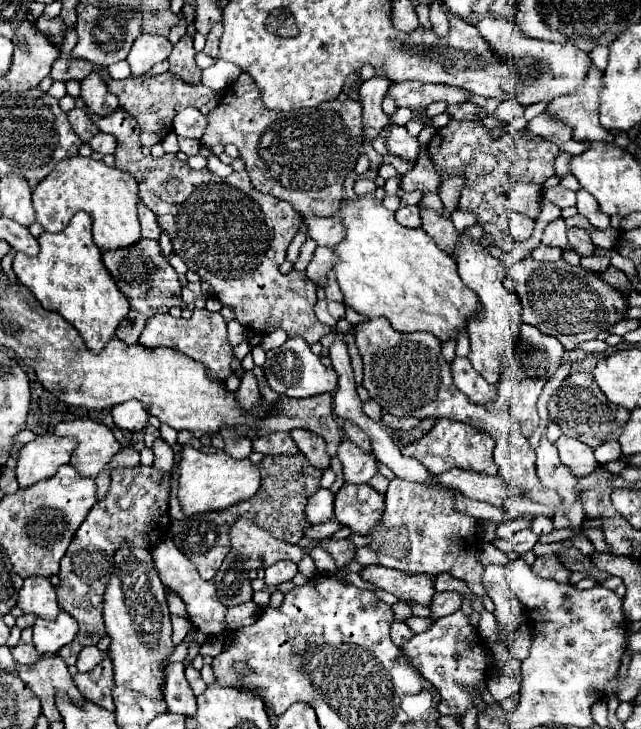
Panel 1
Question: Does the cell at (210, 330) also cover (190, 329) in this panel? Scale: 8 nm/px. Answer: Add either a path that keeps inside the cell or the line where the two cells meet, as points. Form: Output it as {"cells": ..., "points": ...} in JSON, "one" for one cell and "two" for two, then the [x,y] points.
{"cells":"one","points":[[200,333]]}

